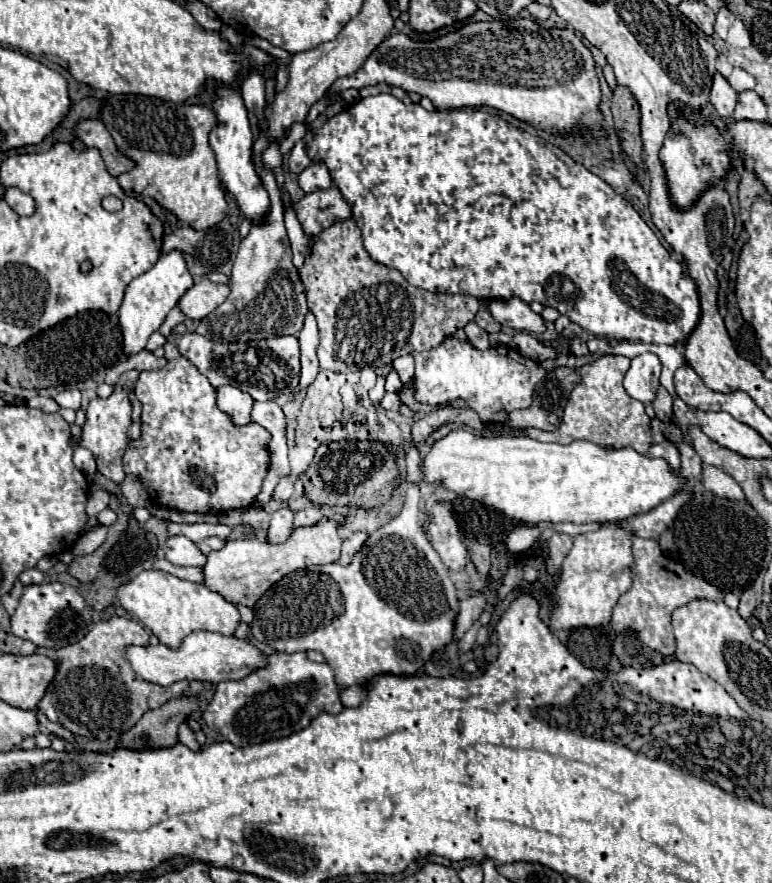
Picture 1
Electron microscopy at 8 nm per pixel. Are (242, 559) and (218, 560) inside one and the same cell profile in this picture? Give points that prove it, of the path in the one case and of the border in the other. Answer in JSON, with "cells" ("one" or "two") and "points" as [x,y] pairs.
{"cells":"one","points":[[230,558]]}

